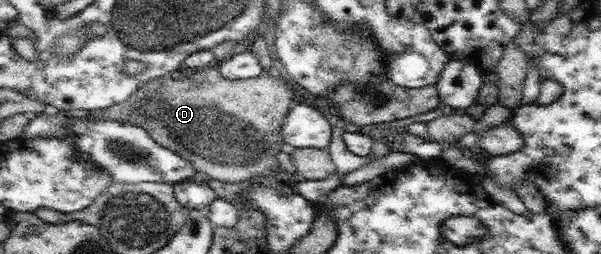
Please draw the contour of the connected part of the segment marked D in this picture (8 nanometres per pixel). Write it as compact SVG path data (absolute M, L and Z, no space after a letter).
M213 62L202 68L183 67L151 79L139 85L125 102L108 106L106 110L93 114L93 117L129 121L143 126L156 143L190 161L198 172L221 182L246 184L255 175L270 177L281 169L277 155L286 148L281 131L291 104L295 103L294 93L295 86L285 82L281 76L262 74L255 78L224 79L218 64Z

